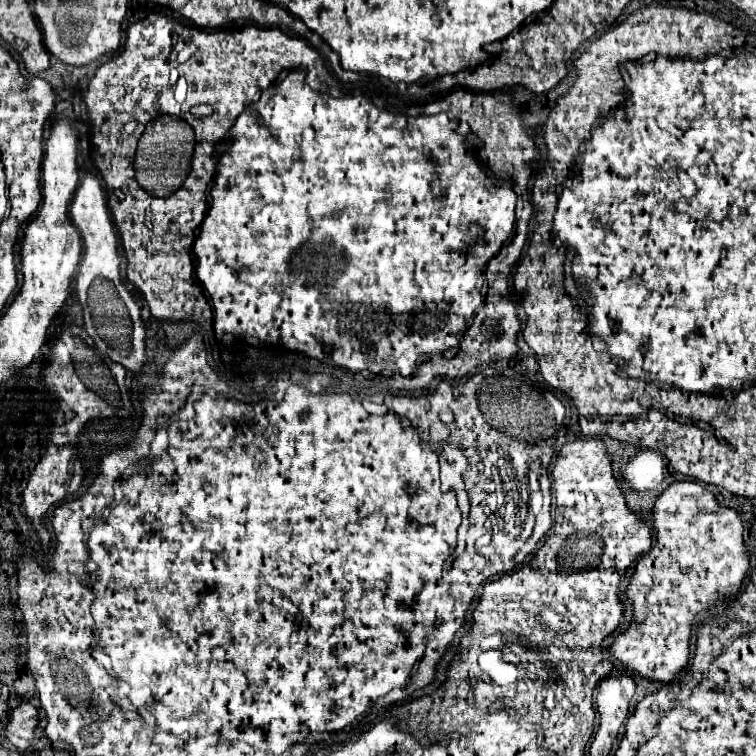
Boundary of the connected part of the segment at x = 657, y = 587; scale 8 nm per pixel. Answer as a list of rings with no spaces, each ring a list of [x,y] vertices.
[[[698,482],[670,484],[654,504],[656,538],[628,584],[634,620],[612,644],[612,656],[640,676],[670,682],[688,664],[692,626],[698,612],[714,612],[740,592],[750,568],[742,532],[744,524],[732,508],[718,506],[714,494]]]

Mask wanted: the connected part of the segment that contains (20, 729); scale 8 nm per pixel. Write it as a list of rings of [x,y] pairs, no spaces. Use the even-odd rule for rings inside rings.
[[[20,704],[12,714],[10,714],[10,720],[6,724],[6,736],[8,740],[20,750],[28,750],[32,740],[34,740],[34,732],[38,728],[38,722],[40,722],[40,716],[38,716],[38,710],[32,706],[32,704]]]

